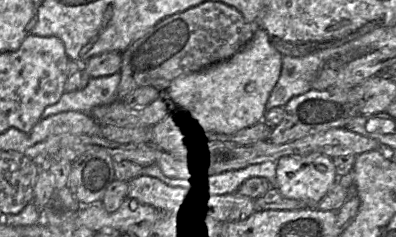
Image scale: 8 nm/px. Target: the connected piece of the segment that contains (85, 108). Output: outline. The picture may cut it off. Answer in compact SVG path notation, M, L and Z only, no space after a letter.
M120 73L90 78L87 86L72 92L64 92L59 101L47 106L42 118L66 111L90 113L93 109L108 106L117 101Z

